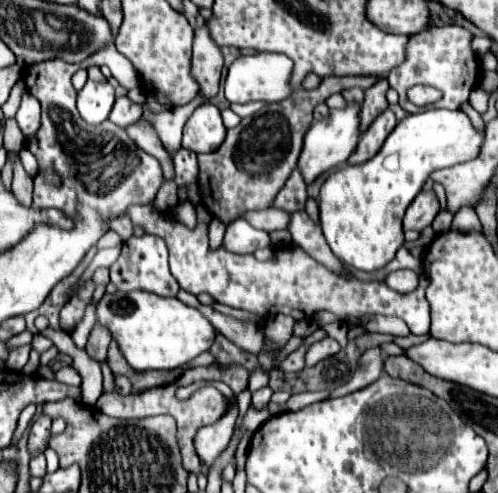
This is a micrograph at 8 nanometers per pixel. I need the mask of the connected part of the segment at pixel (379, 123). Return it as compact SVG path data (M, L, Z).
M391 109L383 111L373 123L371 127L361 135L357 149L353 151L353 155L347 159L349 165L359 165L369 161L371 157L375 157L379 153L379 149L383 147L385 139L389 137L389 133L395 129L395 115Z

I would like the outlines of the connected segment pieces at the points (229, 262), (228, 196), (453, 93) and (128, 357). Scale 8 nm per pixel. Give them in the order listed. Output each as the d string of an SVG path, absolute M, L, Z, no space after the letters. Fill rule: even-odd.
M136 205L128 208L127 214L134 225L143 225L147 233L159 235L169 247L169 265L173 277L177 277L179 287L187 293L199 295L203 291L211 293L215 301L229 307L247 309L259 317L263 323L271 313L285 313L299 319L309 319L317 311L331 311L341 321L347 317L363 317L367 313L395 315L409 325L413 335L429 333L429 303L425 299L425 289L429 281L421 275L421 285L407 295L389 289L383 281L359 281L347 273L347 277L327 271L321 263L315 263L303 249L277 249L273 259L261 263L253 255L235 255L223 247L211 251L207 239L207 225L211 215L199 205L197 207L197 227L191 231L183 223L173 223L165 219L165 213L157 213L151 205Z
M355 75L355 77L325 77L323 83L313 89L307 91L303 87L295 89L295 93L291 97L287 97L285 101L279 103L271 103L265 105L261 111L257 111L253 117L245 117L241 119L241 123L233 129L227 131L227 137L223 141L223 145L211 153L201 153L197 155L199 161L199 179L197 179L197 187L199 187L199 197L203 207L207 207L207 211L221 219L225 225L235 221L237 217L241 217L245 211L261 211L261 209L269 209L277 197L277 193L281 191L281 187L285 185L285 181L289 179L291 171L297 167L297 159L303 147L303 137L307 133L307 129L313 123L313 109L319 103L325 103L325 99L329 95L335 93L343 93L345 89L351 87L361 87L361 89L369 89L371 83L377 83L379 79L375 75Z
M457 25L431 27L427 31L421 31L421 33L409 37L407 51L405 51L405 61L401 65L397 65L387 77L389 85L399 93L399 105L407 113L421 113L429 107L433 107L433 109L439 109L439 107L459 109L459 105L469 99L471 89L481 79L481 69L479 69L479 63L477 63L477 55L471 49L471 37L473 35L467 29L457 27ZM413 85L435 87L435 89L443 91L443 99L439 99L437 103L433 103L429 107L415 107L407 99L407 89L413 87Z
M147 291L105 293L97 303L97 323L111 331L125 361L135 371L177 369L179 365L209 351L215 341L215 327L193 307L175 297L159 297Z

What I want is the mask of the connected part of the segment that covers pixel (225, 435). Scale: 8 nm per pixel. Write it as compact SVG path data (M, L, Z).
M215 383L215 387L227 397L227 411L217 423L201 427L195 435L195 451L209 467L213 465L217 455L229 445L229 439L233 435L233 427L239 415L237 397L233 395L233 391L225 383Z

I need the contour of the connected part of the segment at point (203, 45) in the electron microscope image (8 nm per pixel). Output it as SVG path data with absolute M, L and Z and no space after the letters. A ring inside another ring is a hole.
M207 27L195 31L193 57L191 57L191 75L199 83L199 95L213 99L219 89L219 77L223 69L223 55L219 45L209 37Z

